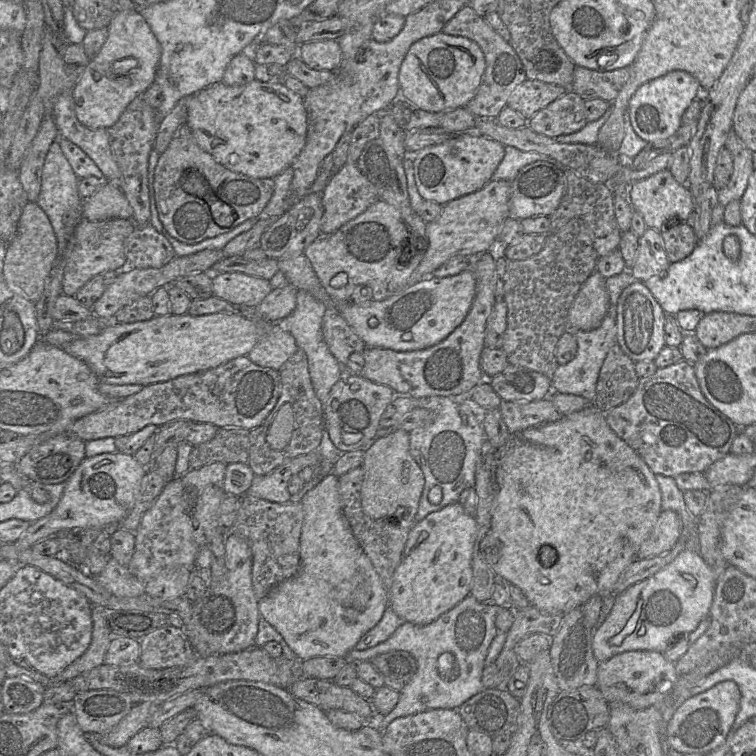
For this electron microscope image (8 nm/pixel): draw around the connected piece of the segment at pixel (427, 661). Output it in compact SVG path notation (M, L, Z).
M470 595L432 623L420 626L403 622L386 641L366 650L357 650L356 656L349 656L348 661L358 663L401 650L410 653L417 662L417 671L399 692L397 705L387 715L377 717L375 728L383 731L396 718L426 710L458 709L483 691L482 672L488 649L498 633L495 618L499 609L492 601L481 603Z

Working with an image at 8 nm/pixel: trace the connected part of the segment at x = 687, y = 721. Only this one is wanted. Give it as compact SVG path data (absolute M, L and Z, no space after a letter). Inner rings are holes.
M723 681L685 700L665 725L665 738L679 753L707 754L723 745L739 712L741 692L733 681Z

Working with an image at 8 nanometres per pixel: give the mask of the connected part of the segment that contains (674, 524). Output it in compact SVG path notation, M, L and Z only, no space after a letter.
M672 510L662 511L648 538L641 544L637 558L663 555L676 545L683 535L683 524L679 515Z

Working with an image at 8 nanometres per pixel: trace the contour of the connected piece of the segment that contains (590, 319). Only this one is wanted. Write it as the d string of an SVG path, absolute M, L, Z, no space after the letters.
M594 271L582 284L567 316L568 331L591 331L598 328L609 309L606 279Z

